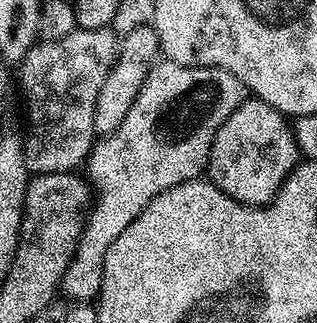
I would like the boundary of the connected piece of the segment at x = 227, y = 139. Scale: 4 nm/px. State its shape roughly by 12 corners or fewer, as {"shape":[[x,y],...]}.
{"shape":[[245,99],[212,140],[207,180],[272,204],[301,160],[289,118]]}

